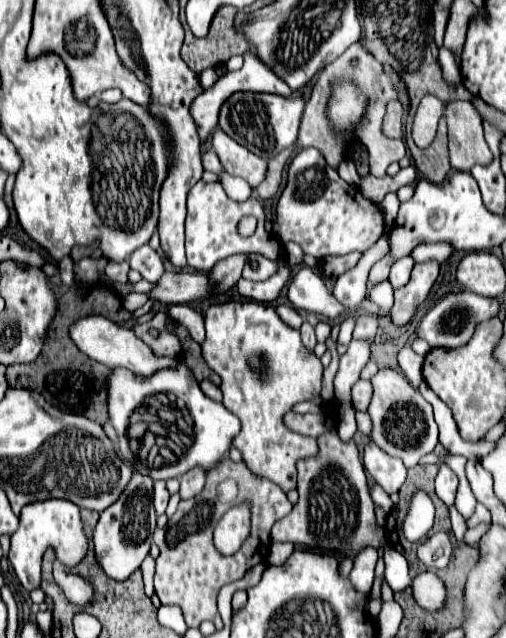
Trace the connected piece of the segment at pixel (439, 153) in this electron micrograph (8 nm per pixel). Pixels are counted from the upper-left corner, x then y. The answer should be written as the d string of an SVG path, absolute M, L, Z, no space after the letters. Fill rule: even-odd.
M440 123L438 135L430 147L420 149L414 143L408 143L416 169L434 183L442 183L450 171L448 157L448 139L446 139L446 123Z

